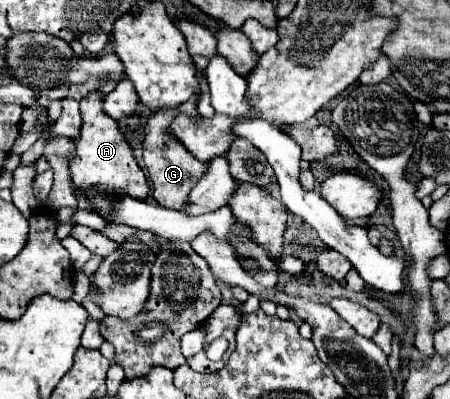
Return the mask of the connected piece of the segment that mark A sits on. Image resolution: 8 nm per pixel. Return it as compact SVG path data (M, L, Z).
M91 91L87 97L81 99L81 117L83 127L81 135L77 137L77 155L71 159L71 179L77 187L89 187L95 185L105 195L123 191L135 199L145 199L149 193L149 183L145 179L145 173L135 161L133 147L129 145L129 139L125 131L121 131L119 123L115 119L109 119L101 107L101 99L105 99L105 93Z

